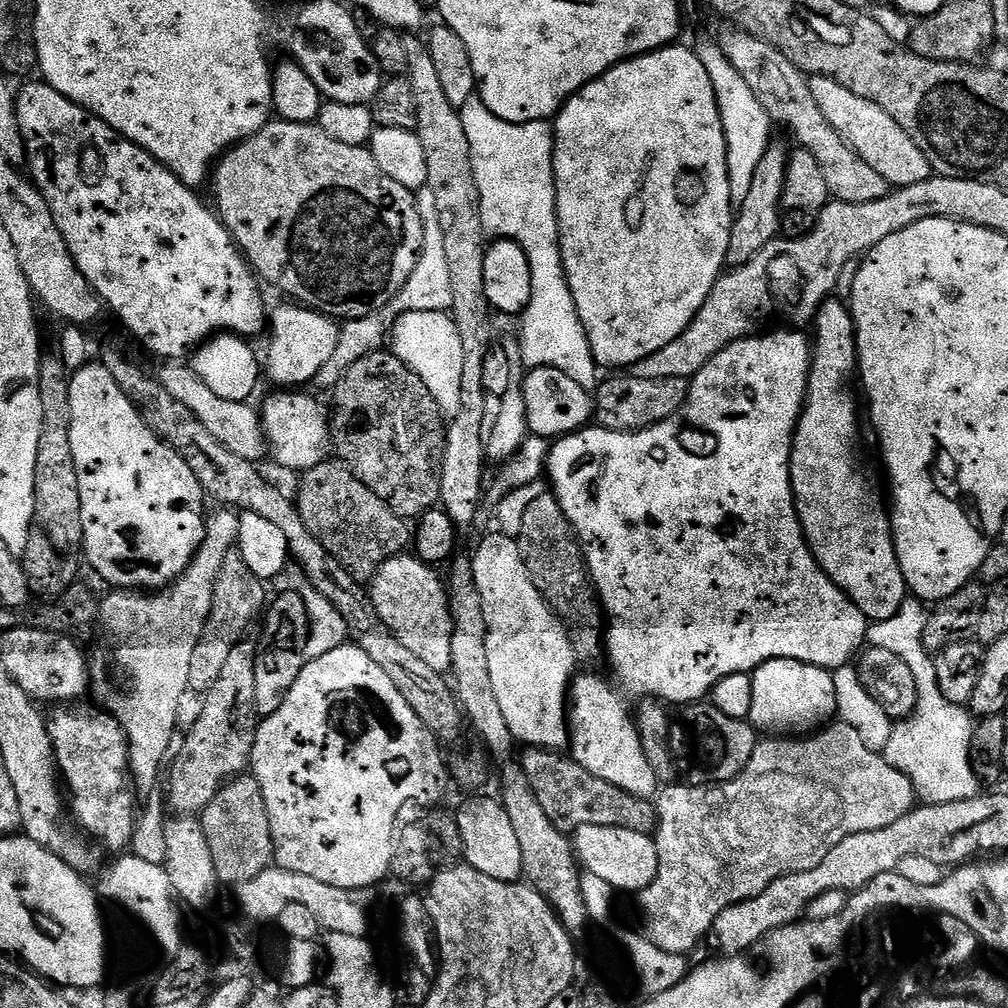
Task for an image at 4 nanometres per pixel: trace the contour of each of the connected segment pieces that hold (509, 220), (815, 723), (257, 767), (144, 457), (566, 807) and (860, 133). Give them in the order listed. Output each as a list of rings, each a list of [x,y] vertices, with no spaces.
[[[479,98],[466,102],[459,113],[466,138],[470,138],[474,182],[478,182],[485,237],[521,244],[530,262],[530,302],[519,317],[518,328],[525,366],[528,370],[562,370],[566,378],[574,378],[574,382],[589,394],[595,393],[602,380],[596,377],[598,365],[592,356],[582,318],[578,318],[574,294],[560,253],[556,175],[552,165],[553,125],[547,120],[525,124],[506,122],[492,113]]]
[[[771,660],[758,666],[751,677],[754,702],[747,721],[761,733],[780,734],[785,728],[788,734],[808,734],[823,729],[837,715],[835,678],[829,669],[797,660]]]
[[[345,642],[338,646],[338,650],[330,650],[330,654],[322,654],[322,658],[307,661],[298,674],[298,682],[290,686],[290,694],[286,694],[286,702],[274,710],[274,714],[263,717],[256,730],[256,741],[252,751],[250,765],[251,775],[255,776],[258,786],[262,786],[262,798],[266,798],[266,814],[270,818],[272,831],[272,846],[274,860],[277,865],[294,874],[306,874],[306,878],[318,878],[318,882],[326,882],[326,886],[338,886],[342,890],[355,888],[372,888],[385,875],[392,870],[392,857],[394,855],[394,841],[396,836],[396,819],[400,816],[404,804],[411,800],[440,800],[448,792],[450,786],[450,768],[444,764],[444,756],[440,753],[441,745],[431,730],[410,710],[410,702],[402,698],[398,686],[390,682],[386,670],[366,654],[366,650],[359,648],[355,642]]]
[[[89,362],[82,368],[77,368],[71,373],[68,385],[70,386],[70,450],[74,450],[74,470],[78,470],[78,494],[82,502],[82,530],[84,531],[84,543],[82,556],[88,564],[105,580],[112,584],[116,590],[163,590],[172,584],[177,577],[184,573],[194,554],[204,541],[204,526],[206,523],[206,497],[200,488],[198,478],[194,478],[194,470],[186,466],[186,462],[160,437],[155,436],[146,426],[146,422],[140,417],[140,411],[126,398],[126,394],[114,382],[110,370],[103,363]]]
[[[530,746],[524,752],[520,763],[531,788],[550,822],[562,830],[564,835],[574,834],[582,826],[614,826],[615,829],[651,835],[659,824],[656,804],[651,799],[632,795],[621,787],[590,774],[572,757],[559,751]]]
[[[813,76],[808,85],[810,94],[814,94],[814,102],[818,102],[818,110],[822,110],[826,122],[830,122],[834,130],[838,130],[841,138],[860,155],[866,166],[878,170],[878,174],[886,178],[889,186],[914,186],[914,182],[926,182],[933,176],[926,154],[922,154],[922,150],[914,146],[914,138],[910,138],[910,134],[906,134],[906,130],[902,130],[902,126],[898,126],[898,122],[894,122],[894,118],[890,118],[890,114],[886,114],[882,106],[874,106],[874,102],[866,102],[866,98],[850,94],[850,90],[846,90],[846,86],[838,86],[834,78]]]

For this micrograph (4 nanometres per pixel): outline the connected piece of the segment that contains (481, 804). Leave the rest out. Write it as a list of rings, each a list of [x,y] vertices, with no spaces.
[[[476,794],[473,800],[468,800],[464,805],[461,806],[460,809],[455,809],[454,815],[456,818],[456,825],[458,826],[458,830],[460,831],[460,846],[462,849],[462,856],[465,856],[467,867],[473,868],[474,870],[478,870],[482,874],[486,874],[490,878],[498,878],[498,882],[510,882],[511,884],[517,883],[525,875],[524,871],[524,859],[522,858],[522,846],[518,842],[518,834],[514,830],[514,822],[510,822],[510,814],[506,814],[506,810],[504,809],[503,803],[495,795],[492,796],[480,796],[484,794]]]

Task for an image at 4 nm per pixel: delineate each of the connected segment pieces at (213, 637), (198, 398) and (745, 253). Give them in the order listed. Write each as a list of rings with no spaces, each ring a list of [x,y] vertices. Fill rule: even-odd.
[[[238,550],[226,554],[226,562],[222,562],[222,568],[218,570],[218,578],[214,582],[214,600],[210,610],[210,618],[204,627],[202,638],[198,646],[194,646],[194,654],[190,661],[190,689],[193,693],[203,694],[214,686],[214,681],[219,678],[225,663],[228,661],[230,650],[245,639],[248,627],[257,620],[265,611],[264,600],[265,581],[260,580],[246,566],[242,554]]]
[[[164,362],[161,365],[161,368],[155,369],[154,372],[160,385],[170,390],[170,394],[174,394],[174,398],[178,398],[178,402],[182,402],[186,410],[193,412],[198,422],[202,422],[202,426],[206,426],[206,430],[210,430],[210,434],[214,434],[214,438],[218,438],[218,442],[226,446],[226,450],[238,454],[238,458],[246,458],[253,462],[260,462],[260,459],[266,456],[266,437],[262,416],[257,409],[255,412],[251,408],[251,403],[218,398],[218,394],[214,394],[214,390],[210,390],[210,386],[206,386],[206,382],[198,378],[195,367],[183,368],[185,365],[180,362]]]
[[[779,138],[773,139],[768,145],[766,154],[762,154],[762,162],[754,170],[754,178],[750,191],[742,203],[735,209],[732,229],[730,230],[730,246],[726,250],[725,265],[729,269],[742,266],[762,250],[771,240],[777,239],[782,232],[782,201],[786,186],[786,170],[790,148]]]

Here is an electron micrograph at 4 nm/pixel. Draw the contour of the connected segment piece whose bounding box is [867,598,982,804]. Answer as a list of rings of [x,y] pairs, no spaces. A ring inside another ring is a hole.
[[[905,598],[894,618],[878,620],[868,625],[867,643],[874,648],[898,654],[914,674],[918,686],[916,710],[906,720],[893,723],[890,740],[882,753],[902,774],[910,778],[917,797],[930,804],[962,802],[981,795],[982,785],[972,769],[972,729],[974,717],[967,707],[950,702],[938,686],[938,670],[933,653],[928,651],[926,633],[929,609],[925,601]]]

